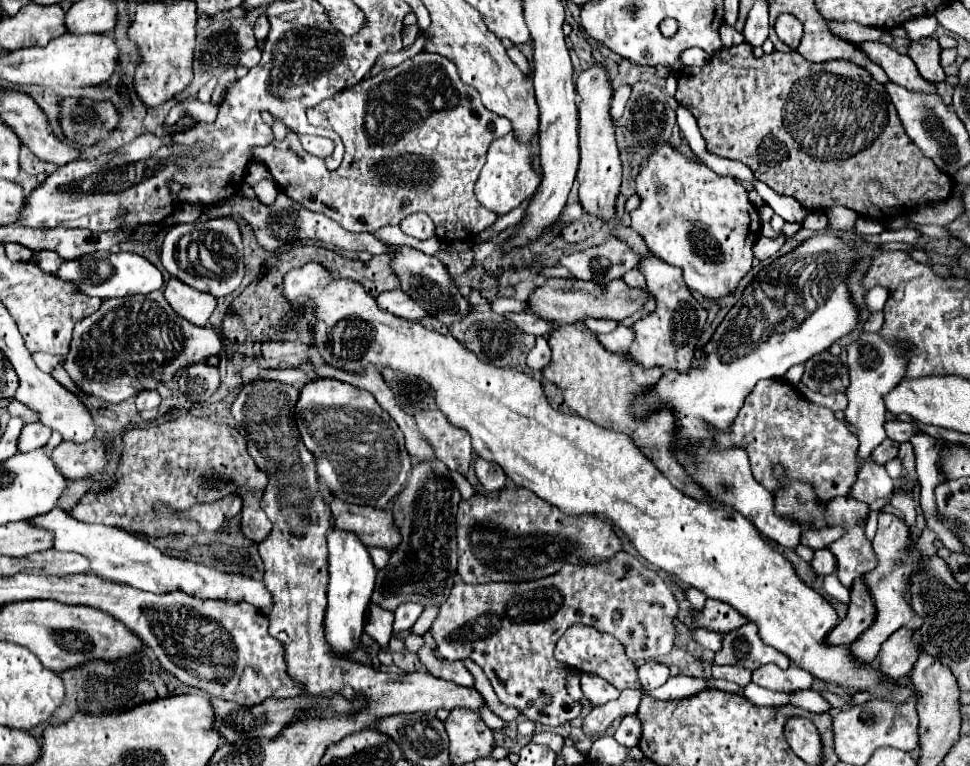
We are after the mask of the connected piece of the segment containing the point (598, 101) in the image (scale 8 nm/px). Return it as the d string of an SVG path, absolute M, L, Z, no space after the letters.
M595 63L587 71L583 71L577 77L577 95L581 97L579 105L579 147L581 147L581 163L577 171L577 181L579 183L579 201L583 203L583 209L593 215L601 215L609 223L615 225L615 235L631 245L631 249L639 255L647 255L649 247L643 241L641 235L637 235L631 227L623 227L617 223L613 215L613 205L619 195L619 185L621 185L621 157L615 141L615 121L611 119L609 105L613 99L613 87L611 79L607 73L607 67L603 63Z

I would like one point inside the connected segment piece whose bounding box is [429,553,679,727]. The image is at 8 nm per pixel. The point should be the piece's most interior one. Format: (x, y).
(509, 629)

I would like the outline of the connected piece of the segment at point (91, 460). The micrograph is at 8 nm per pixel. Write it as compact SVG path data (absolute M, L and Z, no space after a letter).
M105 437L91 439L87 443L69 443L63 441L55 451L53 451L53 461L57 469L69 477L69 479L87 479L95 473L101 473L107 467L107 457L105 457Z

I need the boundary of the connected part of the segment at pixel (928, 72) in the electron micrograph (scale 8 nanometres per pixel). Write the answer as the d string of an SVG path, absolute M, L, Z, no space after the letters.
M931 37L912 41L907 51L907 55L917 65L923 78L942 81L945 79L945 73L939 65L939 53L941 53L941 47L937 39L931 39Z

